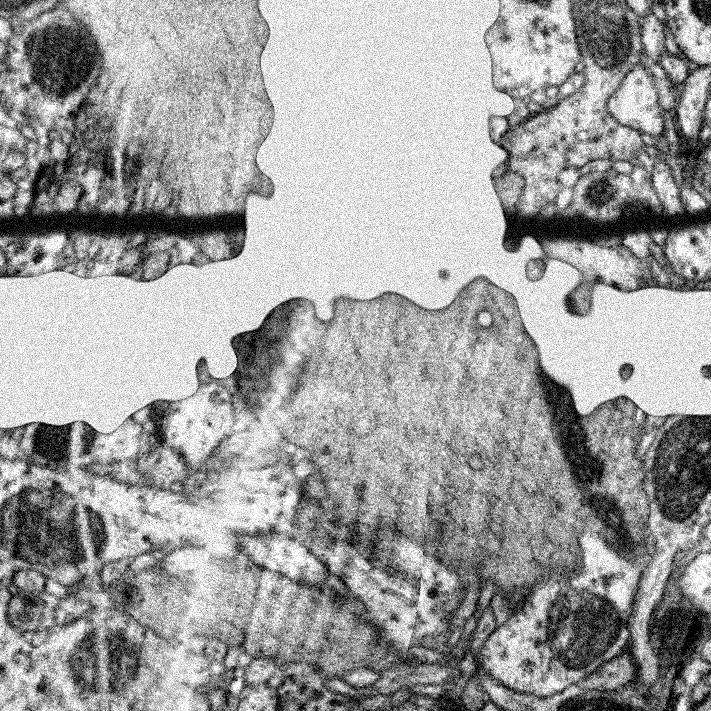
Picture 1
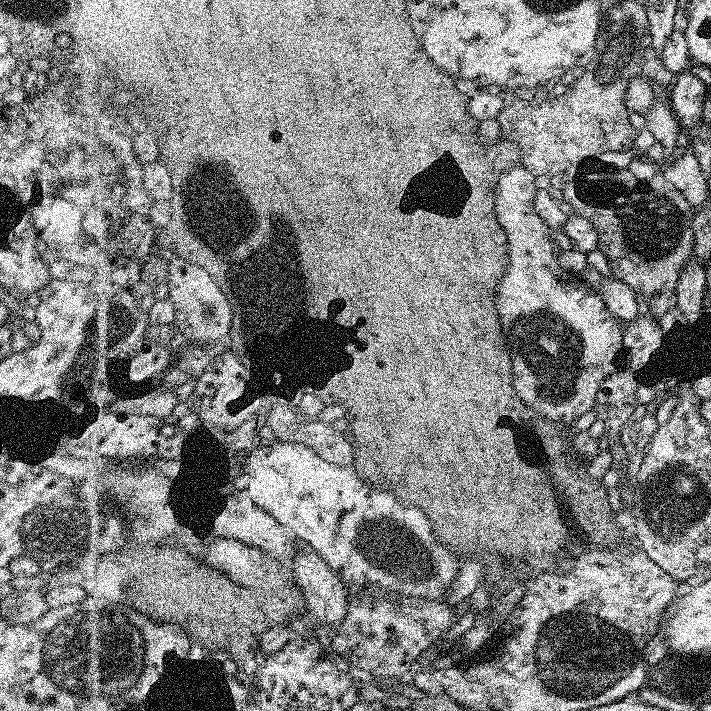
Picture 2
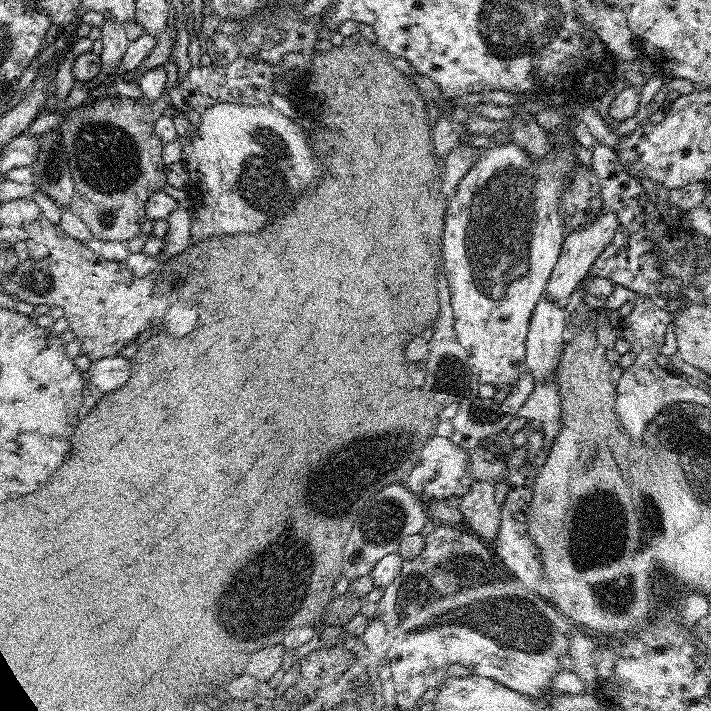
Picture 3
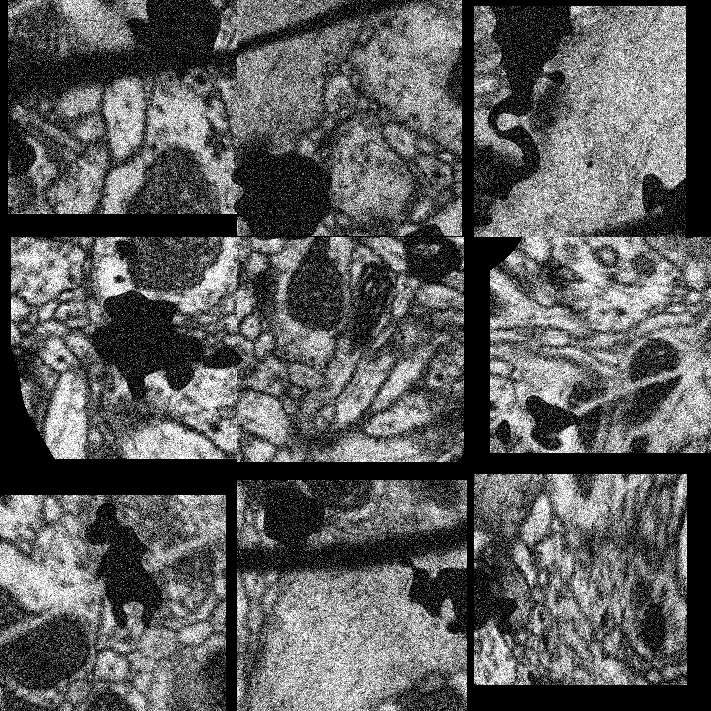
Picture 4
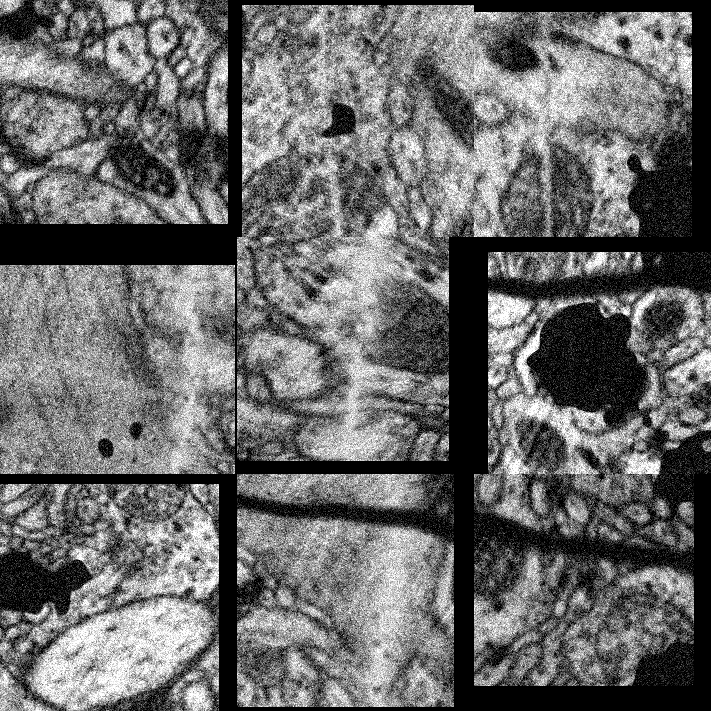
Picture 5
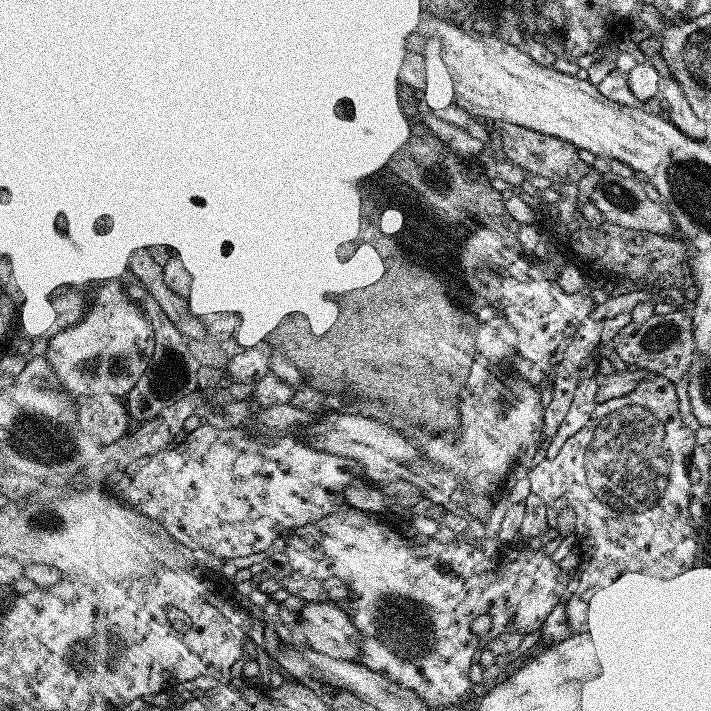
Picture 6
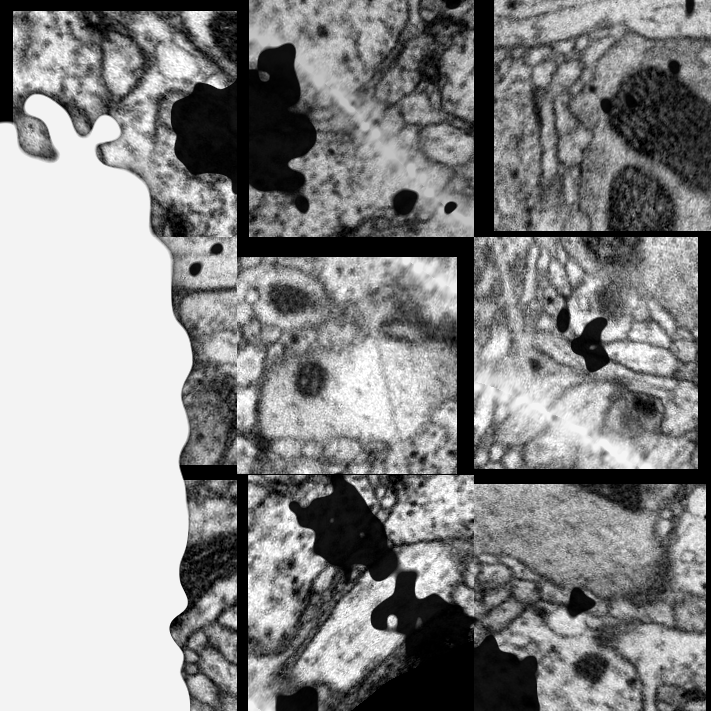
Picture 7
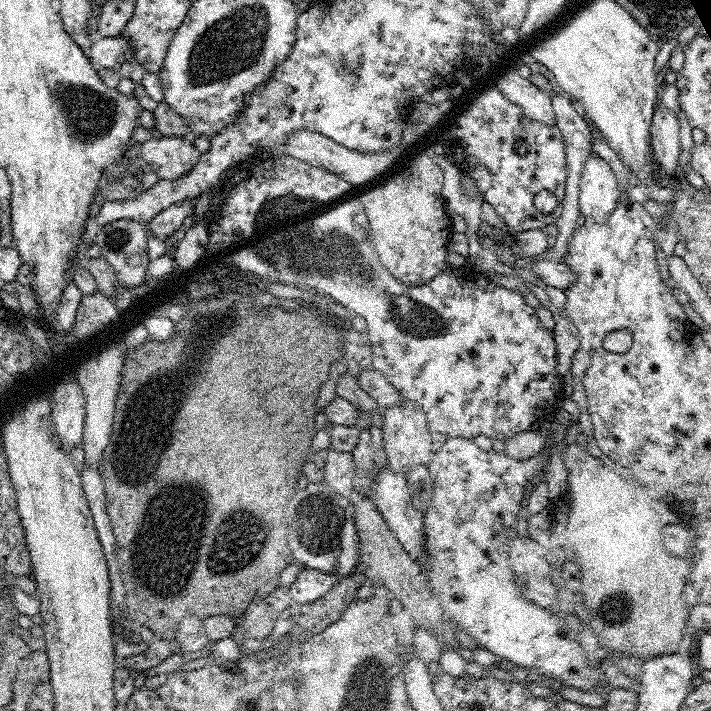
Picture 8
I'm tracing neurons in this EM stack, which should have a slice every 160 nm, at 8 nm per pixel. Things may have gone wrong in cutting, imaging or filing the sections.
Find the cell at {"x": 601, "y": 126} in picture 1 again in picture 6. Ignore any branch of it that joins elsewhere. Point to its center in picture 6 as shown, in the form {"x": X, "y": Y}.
{"x": 557, "y": 160}

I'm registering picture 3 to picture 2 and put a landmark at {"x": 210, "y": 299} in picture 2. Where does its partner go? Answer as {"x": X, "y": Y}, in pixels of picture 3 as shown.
{"x": 371, "y": 530}

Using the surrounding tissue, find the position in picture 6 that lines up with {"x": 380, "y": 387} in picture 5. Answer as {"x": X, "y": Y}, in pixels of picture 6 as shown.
{"x": 380, "y": 677}

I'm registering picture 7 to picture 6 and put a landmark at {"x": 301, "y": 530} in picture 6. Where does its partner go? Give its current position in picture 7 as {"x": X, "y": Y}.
{"x": 380, "y": 55}

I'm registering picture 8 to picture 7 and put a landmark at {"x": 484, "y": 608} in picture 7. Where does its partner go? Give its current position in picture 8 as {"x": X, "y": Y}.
{"x": 398, "y": 421}

